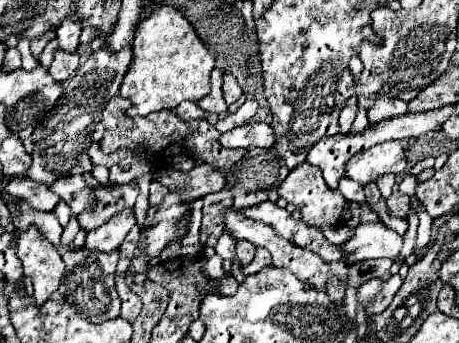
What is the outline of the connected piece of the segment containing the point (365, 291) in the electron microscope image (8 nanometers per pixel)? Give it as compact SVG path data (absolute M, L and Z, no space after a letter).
M371 279L371 281L363 283L363 285L359 287L359 293L357 293L359 303L367 303L367 301L379 291L379 285L381 285L381 279Z

